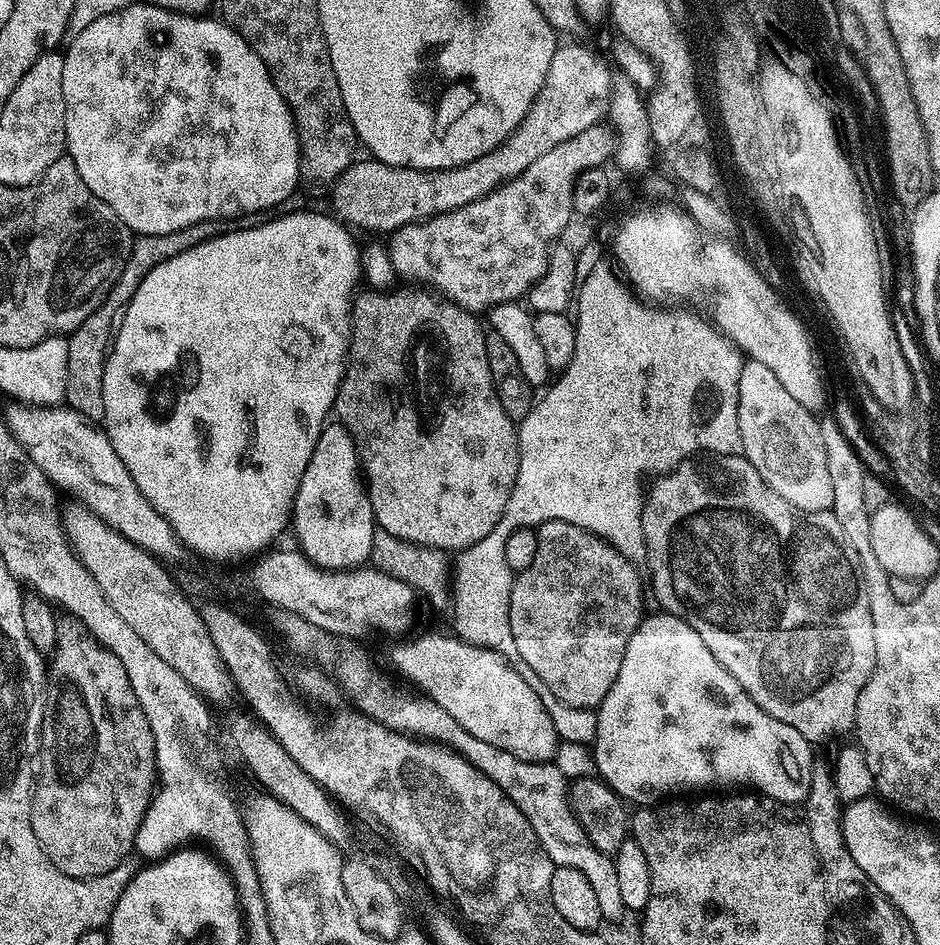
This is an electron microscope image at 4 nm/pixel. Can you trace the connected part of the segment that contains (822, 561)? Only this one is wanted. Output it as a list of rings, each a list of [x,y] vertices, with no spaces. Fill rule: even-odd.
[[[709,455],[707,458],[689,458],[683,464],[678,465],[675,471],[662,476],[655,481],[656,484],[647,491],[644,501],[644,513],[642,514],[642,534],[644,535],[644,551],[646,553],[646,565],[652,571],[652,588],[650,584],[650,592],[656,595],[656,600],[660,603],[659,607],[663,611],[670,613],[671,616],[682,618],[682,622],[686,622],[690,626],[694,626],[694,630],[698,630],[698,634],[702,638],[702,642],[706,642],[706,646],[710,649],[710,654],[714,654],[714,658],[718,658],[718,662],[722,662],[722,666],[726,666],[726,670],[730,670],[730,674],[734,674],[734,678],[744,687],[746,694],[750,694],[750,698],[754,698],[754,702],[758,706],[762,706],[762,710],[766,710],[766,714],[770,714],[774,718],[778,718],[778,722],[786,722],[786,726],[794,726],[794,730],[798,730],[798,734],[802,734],[802,738],[806,738],[810,742],[816,740],[832,740],[835,736],[844,736],[853,731],[856,726],[856,711],[858,710],[858,696],[862,694],[862,690],[866,686],[868,679],[872,676],[872,671],[876,665],[876,651],[874,650],[874,618],[870,618],[870,602],[868,595],[864,589],[864,582],[861,573],[858,571],[855,563],[850,564],[847,556],[844,554],[845,549],[836,542],[835,538],[828,533],[829,528],[835,527],[836,517],[831,511],[826,512],[799,512],[794,506],[790,506],[790,502],[786,502],[786,498],[782,498],[774,489],[772,489],[764,480],[762,474],[758,474],[758,470],[754,470],[754,466],[749,460],[743,456],[714,456]]]

